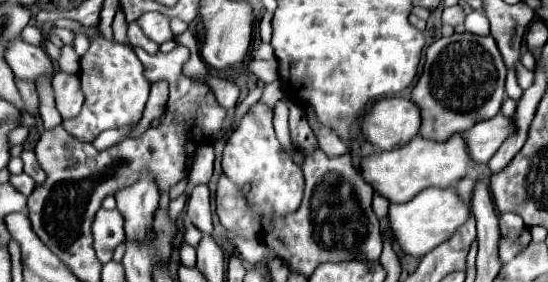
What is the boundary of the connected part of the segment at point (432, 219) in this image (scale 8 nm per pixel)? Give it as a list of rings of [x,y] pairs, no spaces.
[[[455,186],[429,188],[419,192],[417,198],[413,198],[411,202],[391,204],[389,208],[391,232],[401,246],[401,252],[409,256],[425,256],[435,246],[447,242],[469,218],[471,218],[471,208],[467,202],[461,200]]]

